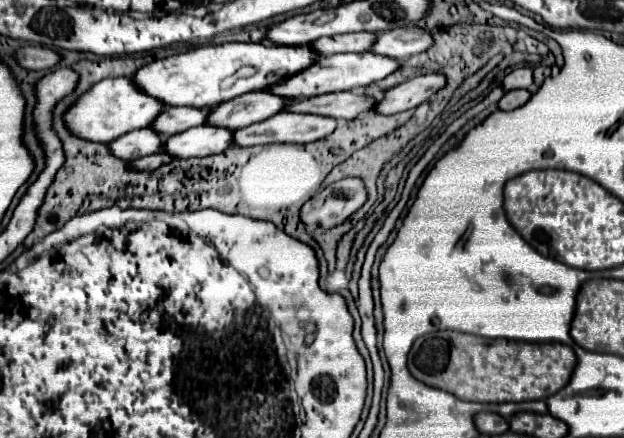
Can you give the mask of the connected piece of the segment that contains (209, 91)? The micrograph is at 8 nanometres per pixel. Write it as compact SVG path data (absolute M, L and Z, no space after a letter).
M228 42L220 46L200 46L184 54L154 60L136 72L136 82L144 92L164 100L168 106L194 106L214 108L236 96L264 90L280 80L292 78L298 72L310 68L318 60L318 52L310 46L278 46L278 44L254 44L254 42Z

